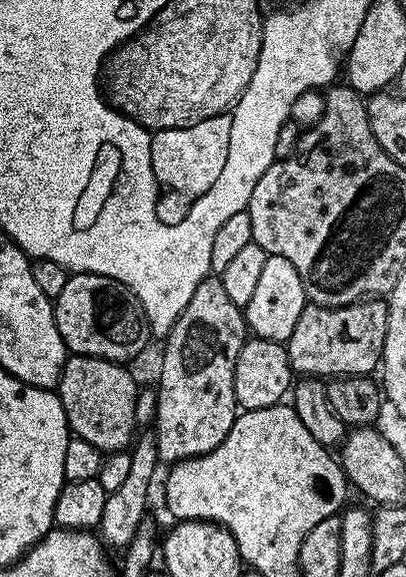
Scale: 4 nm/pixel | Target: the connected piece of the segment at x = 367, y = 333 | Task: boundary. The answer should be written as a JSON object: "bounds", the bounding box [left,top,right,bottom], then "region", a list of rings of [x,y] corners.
{"bounds":[285,300,387,380],"region":[[[364,300],[354,302],[352,306],[317,306],[309,304],[301,312],[297,320],[297,328],[293,328],[293,336],[285,343],[287,355],[291,361],[291,369],[299,376],[318,376],[323,380],[331,380],[336,376],[348,374],[372,373],[371,369],[380,365],[387,331],[387,303],[383,300]]]}

